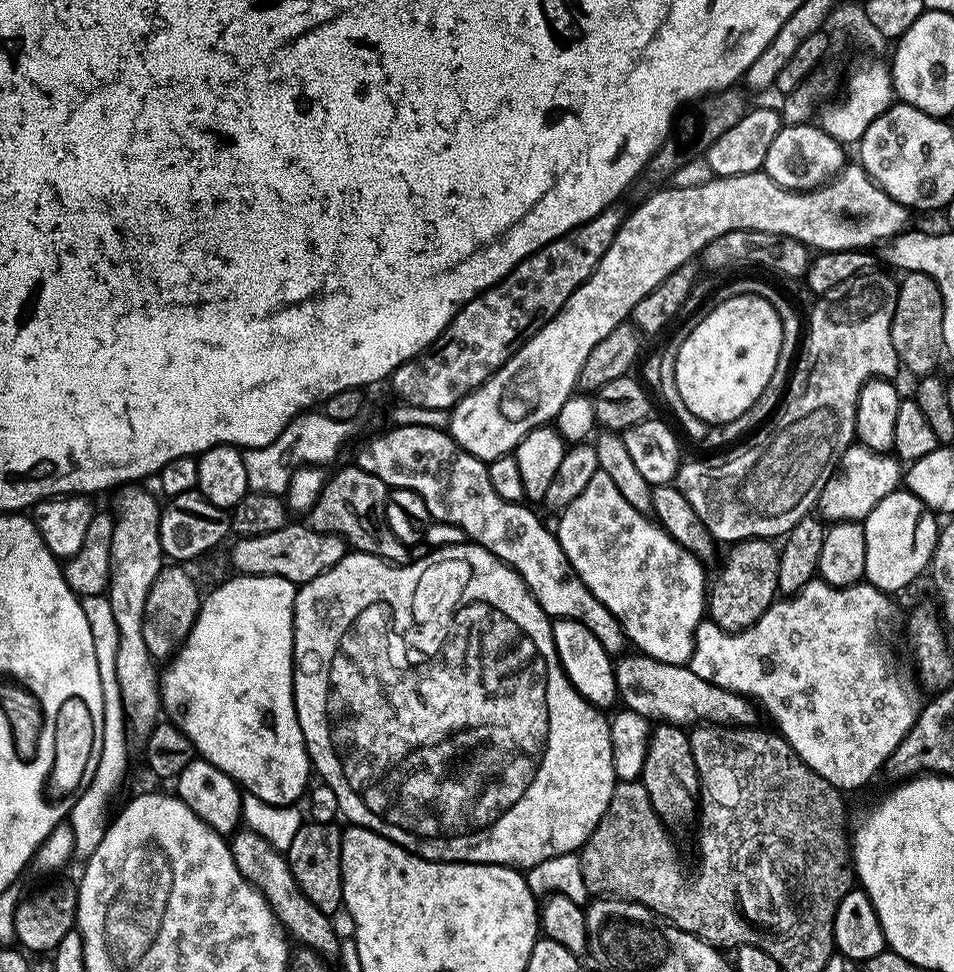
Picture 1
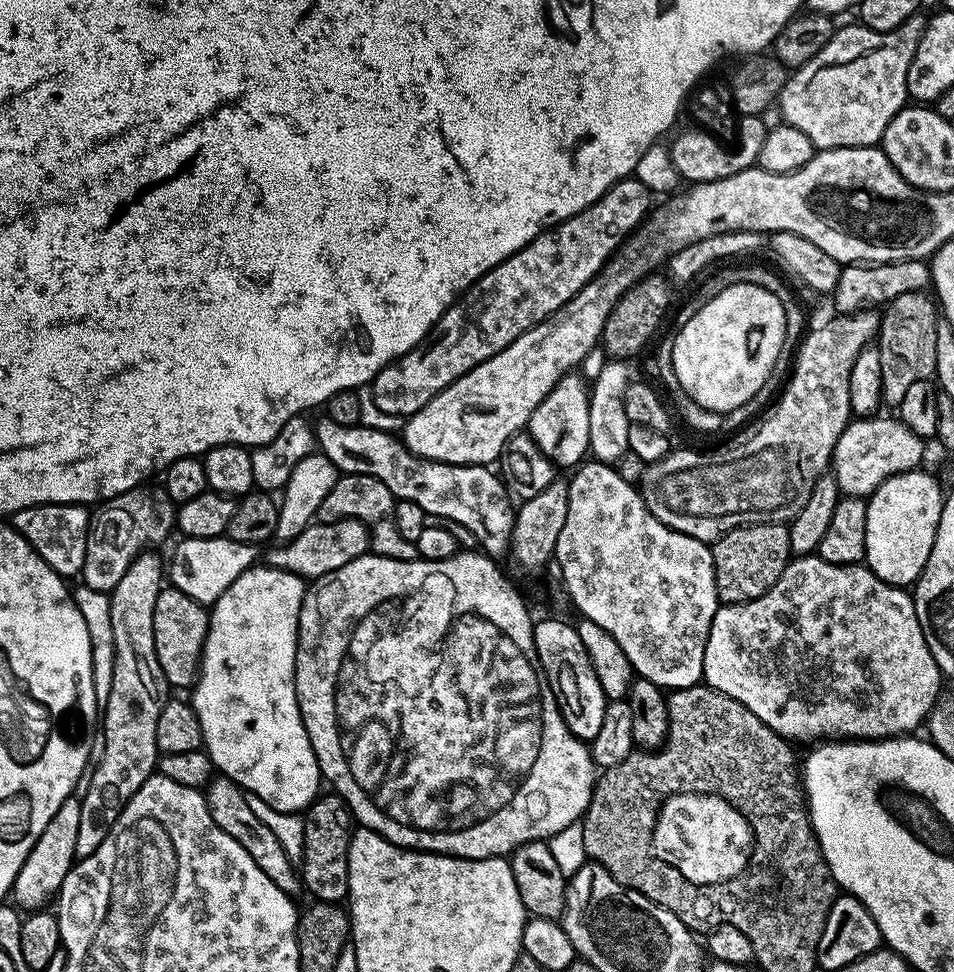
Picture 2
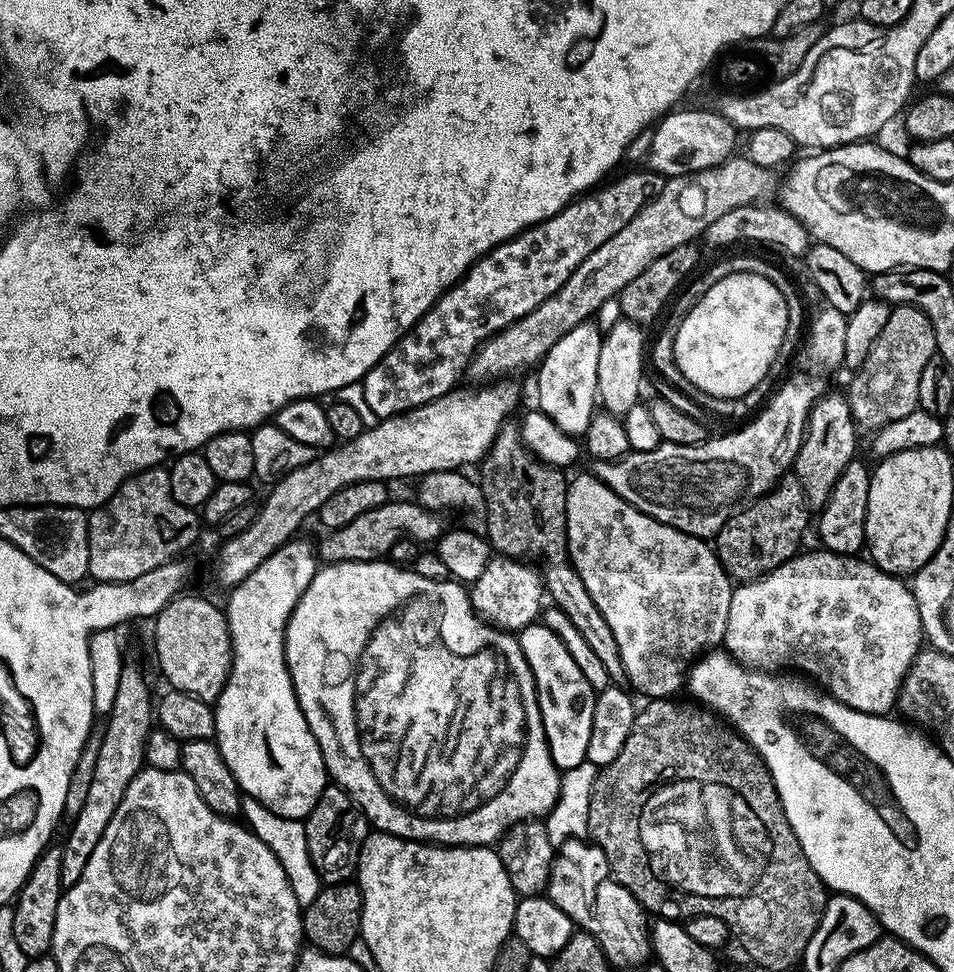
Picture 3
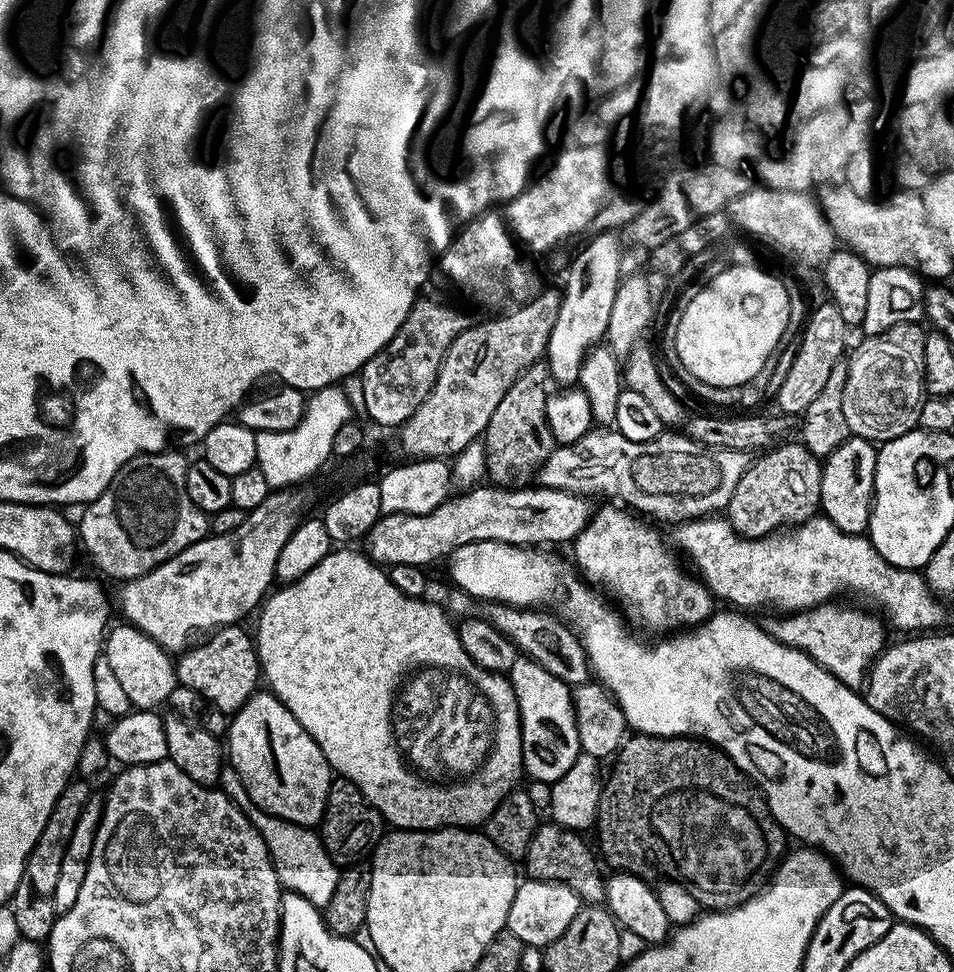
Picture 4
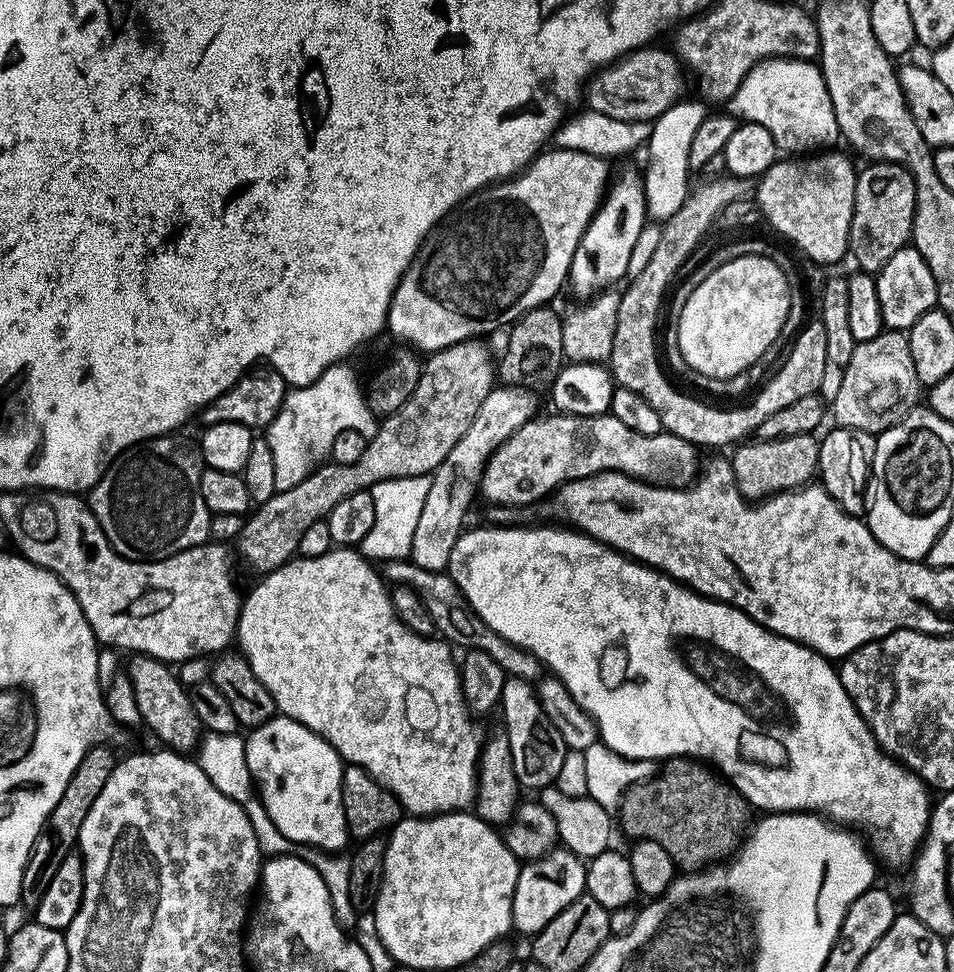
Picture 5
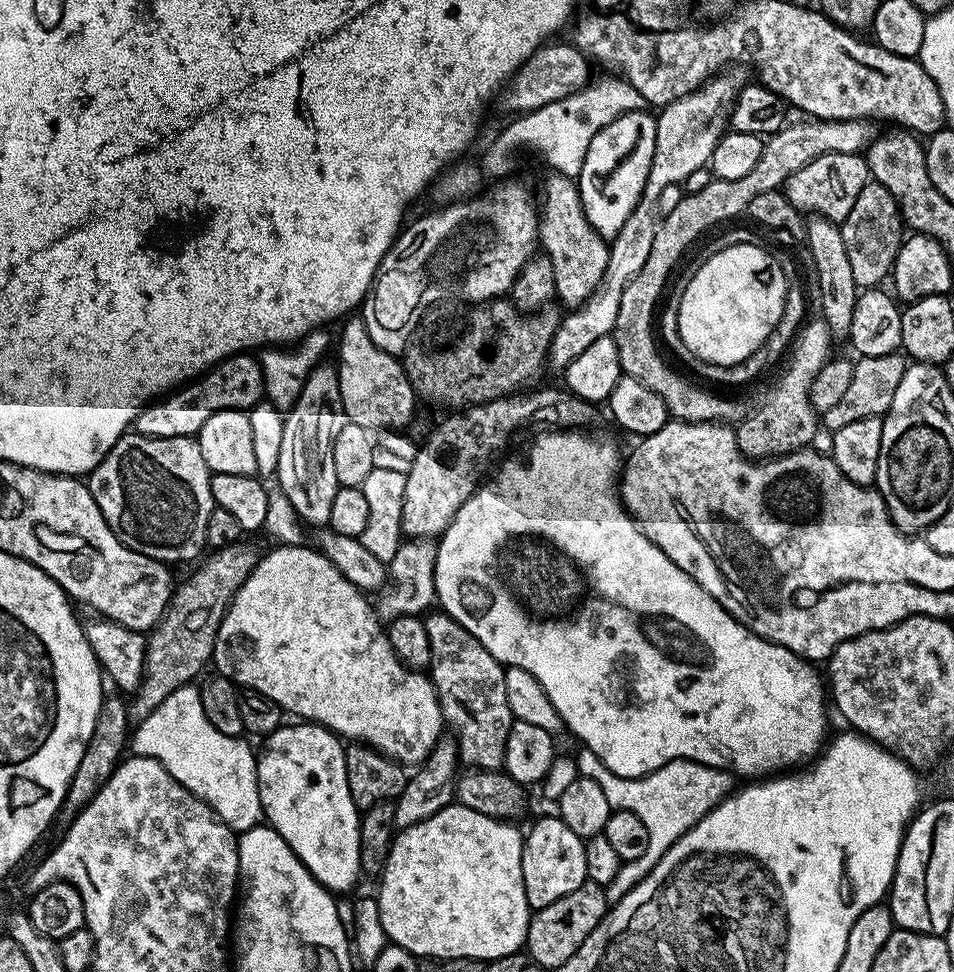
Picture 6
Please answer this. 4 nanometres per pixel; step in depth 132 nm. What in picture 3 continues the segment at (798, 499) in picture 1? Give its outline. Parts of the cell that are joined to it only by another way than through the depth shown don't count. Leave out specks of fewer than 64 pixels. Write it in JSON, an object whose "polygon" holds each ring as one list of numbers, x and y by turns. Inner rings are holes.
{"polygon":[[811,375,808,376,796,376,793,380,785,379,773,391,767,403,747,421,749,424,737,432,728,432,725,436,713,435,704,443,694,446,664,442,654,450,629,451,623,460,597,460,594,464,594,474,603,484,610,486,614,494,633,504,642,514,666,526,674,526,687,536,715,537,716,533,722,530,724,523,741,506,755,502,771,492,787,473,784,471,787,468,789,471,795,465,796,455,804,441,804,425,808,423,810,410,822,395,819,382,811,380,816,379]]}

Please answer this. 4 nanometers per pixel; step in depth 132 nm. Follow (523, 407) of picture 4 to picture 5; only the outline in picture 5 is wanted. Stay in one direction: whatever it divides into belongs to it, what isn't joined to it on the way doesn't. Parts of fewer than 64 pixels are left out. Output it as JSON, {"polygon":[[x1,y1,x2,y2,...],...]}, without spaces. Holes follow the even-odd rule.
{"polygon":[[545,306,535,308,526,314,522,314,515,324,507,329,508,345,504,348,504,357,498,360,498,380,504,386,519,386,529,390,536,390,539,384,551,385,552,379,560,372,565,363,564,347,562,346,562,330,564,322,561,313,555,312,555,307]]}

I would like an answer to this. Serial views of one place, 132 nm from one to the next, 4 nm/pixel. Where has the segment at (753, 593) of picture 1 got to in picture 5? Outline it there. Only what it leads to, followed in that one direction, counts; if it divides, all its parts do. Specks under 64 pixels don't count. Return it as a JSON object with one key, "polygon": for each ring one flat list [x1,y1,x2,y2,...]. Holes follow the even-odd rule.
{"polygon":[[812,434,777,440,752,438,733,452,736,453,730,460,732,479,741,497,749,502,766,500,779,492,803,489,817,475,820,467,820,440]]}

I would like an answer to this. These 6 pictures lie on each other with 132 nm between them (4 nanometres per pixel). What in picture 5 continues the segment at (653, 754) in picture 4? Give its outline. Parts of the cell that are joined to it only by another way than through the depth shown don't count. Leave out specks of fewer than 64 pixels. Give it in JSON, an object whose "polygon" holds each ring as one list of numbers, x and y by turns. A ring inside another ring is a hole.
{"polygon":[[673,758,659,769,655,777,636,783,624,793,618,805,618,828,632,836,633,841,658,842,673,860,683,862,692,856,688,849,692,836,684,832,684,828,716,828,717,846,728,848,741,839,753,819,752,815,753,809,744,795,707,763,696,758]]}

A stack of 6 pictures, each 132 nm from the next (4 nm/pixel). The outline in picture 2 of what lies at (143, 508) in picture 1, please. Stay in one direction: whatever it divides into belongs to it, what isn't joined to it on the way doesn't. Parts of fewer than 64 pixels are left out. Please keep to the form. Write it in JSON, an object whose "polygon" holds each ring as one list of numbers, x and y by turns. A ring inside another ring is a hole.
{"polygon":[[145,550,136,557,134,562,130,562,130,570,126,570,126,574,122,574,122,582,118,582,118,586,114,586,109,595,108,601,110,602,110,622,114,629,114,674,112,675,112,681,110,682,110,698,106,698,106,706,102,710,102,732,104,728,104,753,99,756,95,761,94,767,91,769,90,775,87,777,86,783,83,785,84,796,79,797,81,804,81,822,79,823,78,831,78,844,76,855,83,858,94,854,94,850,98,850,98,846,102,846,102,842,106,842,106,838,110,834,110,830,114,826,114,822,118,822,118,818,122,814,122,810,126,806,126,802,130,802,130,798,136,793,136,791,142,786,142,782,146,782,157,771,158,768,158,753,156,751,156,728,158,726,158,714,162,714,162,706,165,700,169,699,170,689,166,678,162,674,162,666,158,666,158,654,154,650,154,602,158,602,158,594,160,593,162,585,166,580,166,568,160,560,156,557,157,553,152,550]]}

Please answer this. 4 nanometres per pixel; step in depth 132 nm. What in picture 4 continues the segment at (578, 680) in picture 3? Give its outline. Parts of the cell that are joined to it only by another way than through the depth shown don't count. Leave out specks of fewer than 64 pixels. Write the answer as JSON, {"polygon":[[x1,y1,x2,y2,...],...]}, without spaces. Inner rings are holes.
{"polygon":[[517,655,511,671,511,695,516,696,516,708,520,711,520,732,518,728,518,751,524,763,523,775,529,781,541,780,553,785,582,754,576,715,572,713,573,689,563,684,550,670,546,670,536,660]]}

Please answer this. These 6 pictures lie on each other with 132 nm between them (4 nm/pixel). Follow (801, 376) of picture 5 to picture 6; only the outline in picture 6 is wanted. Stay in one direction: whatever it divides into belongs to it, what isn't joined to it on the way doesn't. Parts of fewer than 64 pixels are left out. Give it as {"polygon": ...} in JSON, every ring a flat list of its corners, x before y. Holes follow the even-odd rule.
{"polygon":[[801,119,801,124,788,122,776,135,764,140,762,158,758,158,758,166,746,174,746,178,733,180,709,179,709,184,701,186,697,192,689,191,670,210,670,214,657,223,654,234,654,246,650,246,650,255,642,265,642,270,634,274,634,278,622,290,622,302,618,305,618,322,614,329,614,339,618,346,618,362,623,375,638,378,642,386,650,386,662,402,666,402,668,415,673,420,688,422,693,426,712,426,717,422,739,422,746,415,746,408,727,400,724,396,715,396,707,387,695,388,691,379,683,380,670,365,664,361,665,353,658,347,658,332,654,321,658,316,658,305,668,285,670,270,684,257,705,235,707,228,720,224,723,220,732,220,735,216,743,217,747,213,750,202,758,198,758,194,766,194,783,189,788,180,802,166,814,162,822,154,837,152,838,154,860,154,867,149,874,139,874,131,867,119,863,120,817,120]]}

